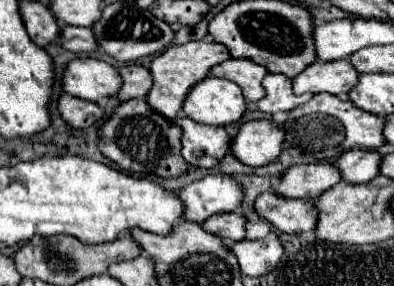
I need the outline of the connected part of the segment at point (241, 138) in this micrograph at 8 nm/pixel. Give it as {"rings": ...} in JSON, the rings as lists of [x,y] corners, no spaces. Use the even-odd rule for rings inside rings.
{"rings":[[[261,119],[261,121],[247,121],[237,129],[237,135],[231,135],[231,155],[235,155],[241,163],[249,165],[249,167],[261,167],[265,163],[271,163],[279,157],[281,153],[281,143],[283,143],[283,131],[279,129],[279,125],[275,125],[273,121]]]}

